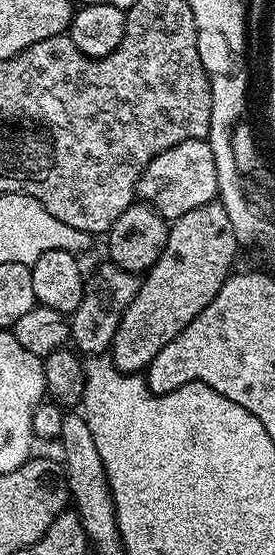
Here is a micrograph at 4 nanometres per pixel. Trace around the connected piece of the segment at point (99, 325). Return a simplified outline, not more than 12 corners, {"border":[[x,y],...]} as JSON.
{"border":[[111,261],[87,276],[70,316],[84,357],[112,346],[140,279]]}

